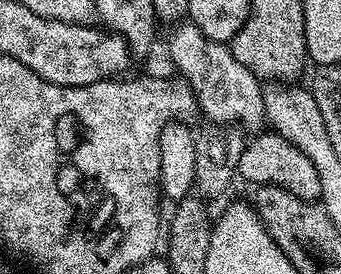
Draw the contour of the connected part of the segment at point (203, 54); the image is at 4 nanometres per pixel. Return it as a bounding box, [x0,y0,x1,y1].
[166,22,267,132]

